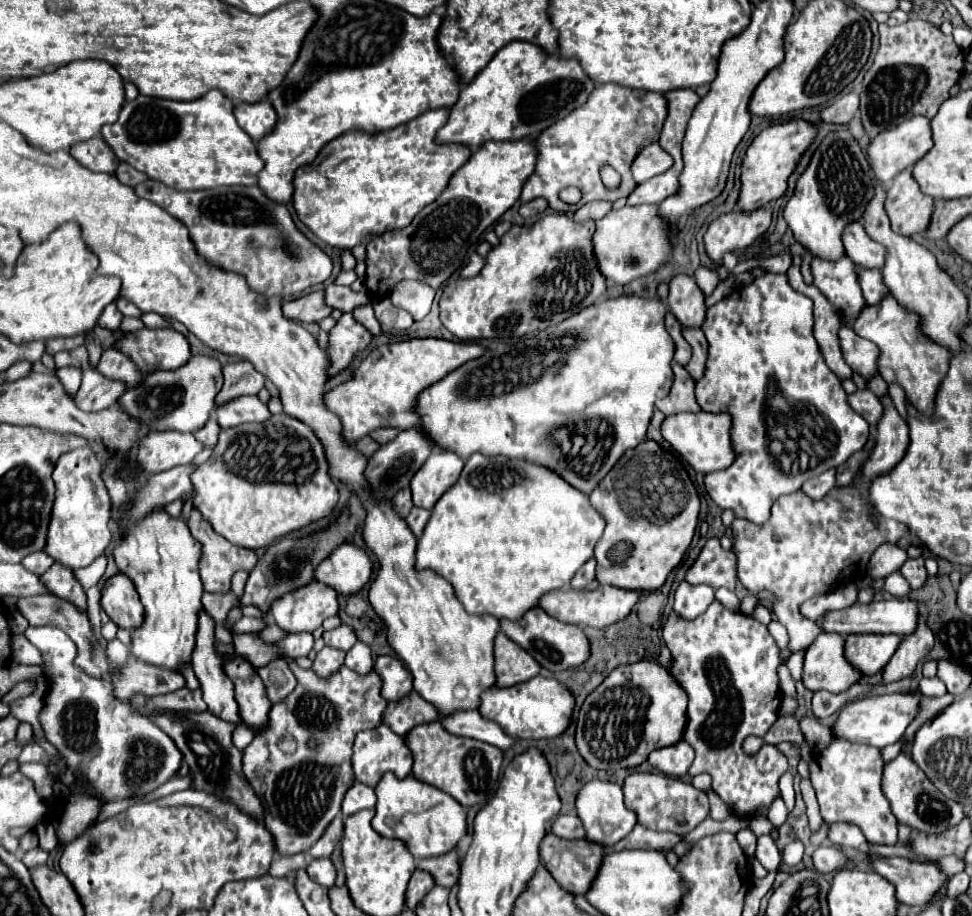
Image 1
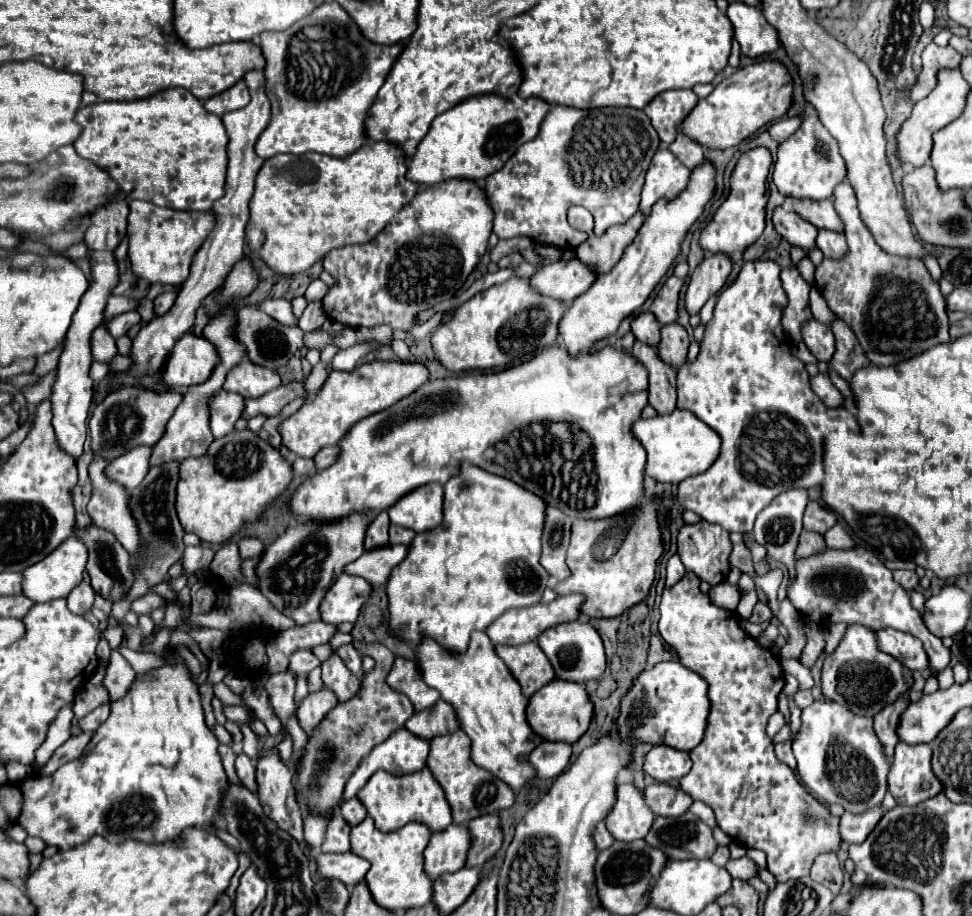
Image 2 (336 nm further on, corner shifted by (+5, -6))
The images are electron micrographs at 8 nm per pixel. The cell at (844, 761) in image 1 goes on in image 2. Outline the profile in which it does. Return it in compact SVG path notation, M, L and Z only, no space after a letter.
M814 701L810 707L802 709L802 725L796 737L792 739L792 751L798 761L798 775L808 791L820 799L824 805L840 803L846 811L860 813L868 807L880 805L886 793L886 775L890 763L884 759L880 741L872 729L872 719L864 719L860 715L848 713L848 709L840 707L834 701Z

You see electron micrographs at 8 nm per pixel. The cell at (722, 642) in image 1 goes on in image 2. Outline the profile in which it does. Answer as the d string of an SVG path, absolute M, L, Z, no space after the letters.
M686 573L676 585L664 589L660 603L662 617L658 623L662 639L676 649L680 663L702 675L710 685L708 697L712 709L708 715L706 735L702 743L690 751L694 765L690 773L680 779L680 787L694 801L708 803L716 813L718 827L736 843L764 851L768 861L766 869L776 877L776 881L806 877L818 855L840 851L840 817L832 815L826 805L814 799L796 779L794 771L776 759L774 745L766 735L766 723L770 715L778 711L778 695L784 687L780 661L770 649L758 647L758 643L746 631L742 631L736 613L712 605L710 597L700 591L696 581L698 577L694 573Z

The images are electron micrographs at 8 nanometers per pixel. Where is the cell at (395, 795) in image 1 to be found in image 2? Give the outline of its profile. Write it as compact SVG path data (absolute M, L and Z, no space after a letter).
M424 767L418 773L408 773L408 775L392 775L388 771L376 771L368 779L368 783L358 791L356 797L362 801L368 815L374 819L376 827L384 833L396 831L404 827L408 821L426 823L430 831L442 831L452 823L444 789L428 771L428 767Z

